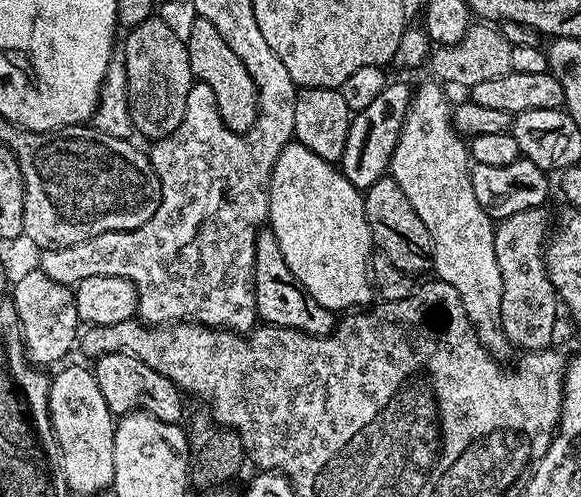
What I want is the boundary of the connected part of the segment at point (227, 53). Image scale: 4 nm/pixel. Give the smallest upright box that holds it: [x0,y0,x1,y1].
[186,16,258,123]

